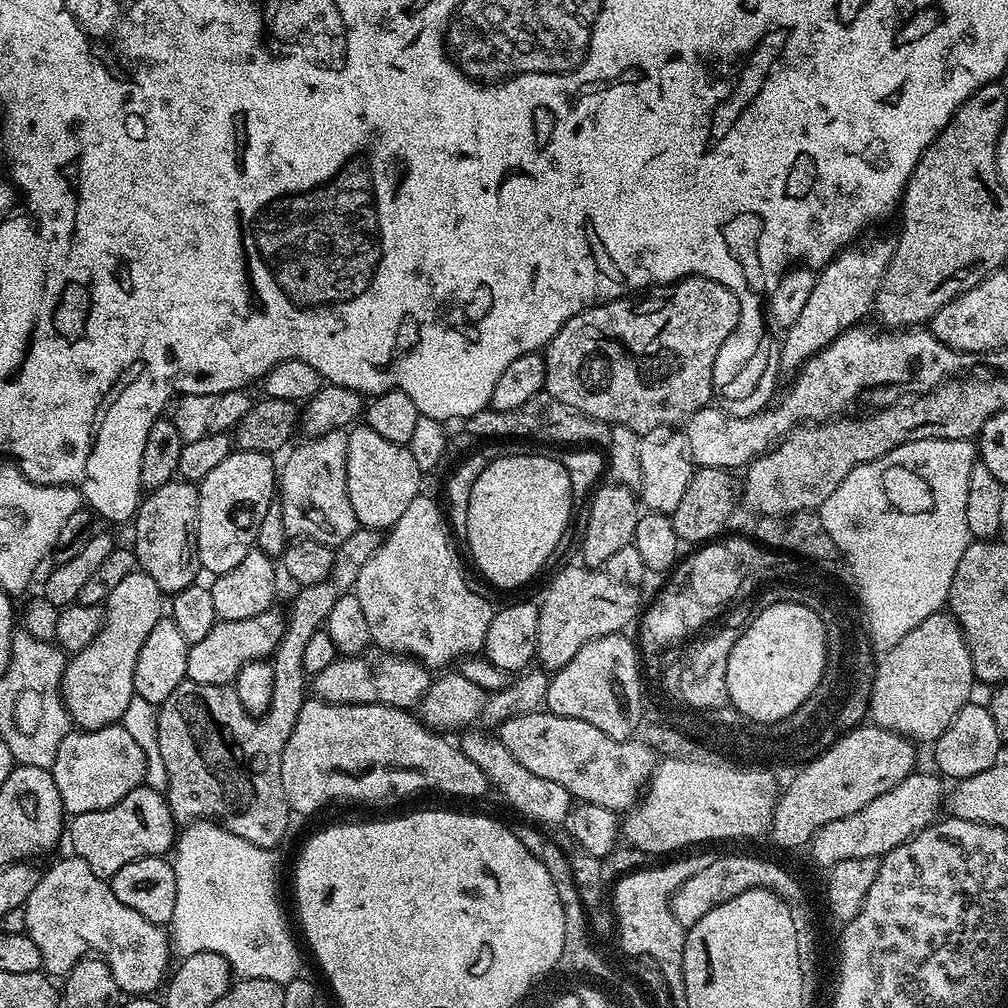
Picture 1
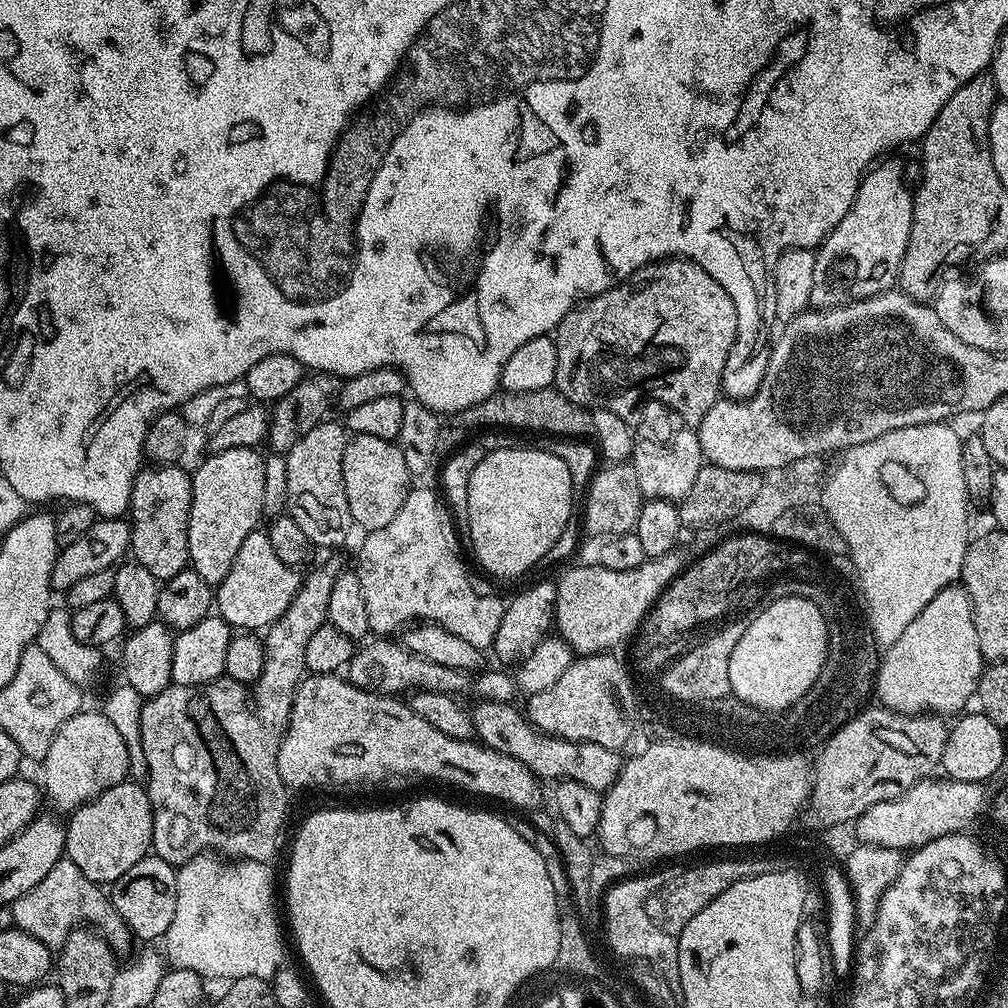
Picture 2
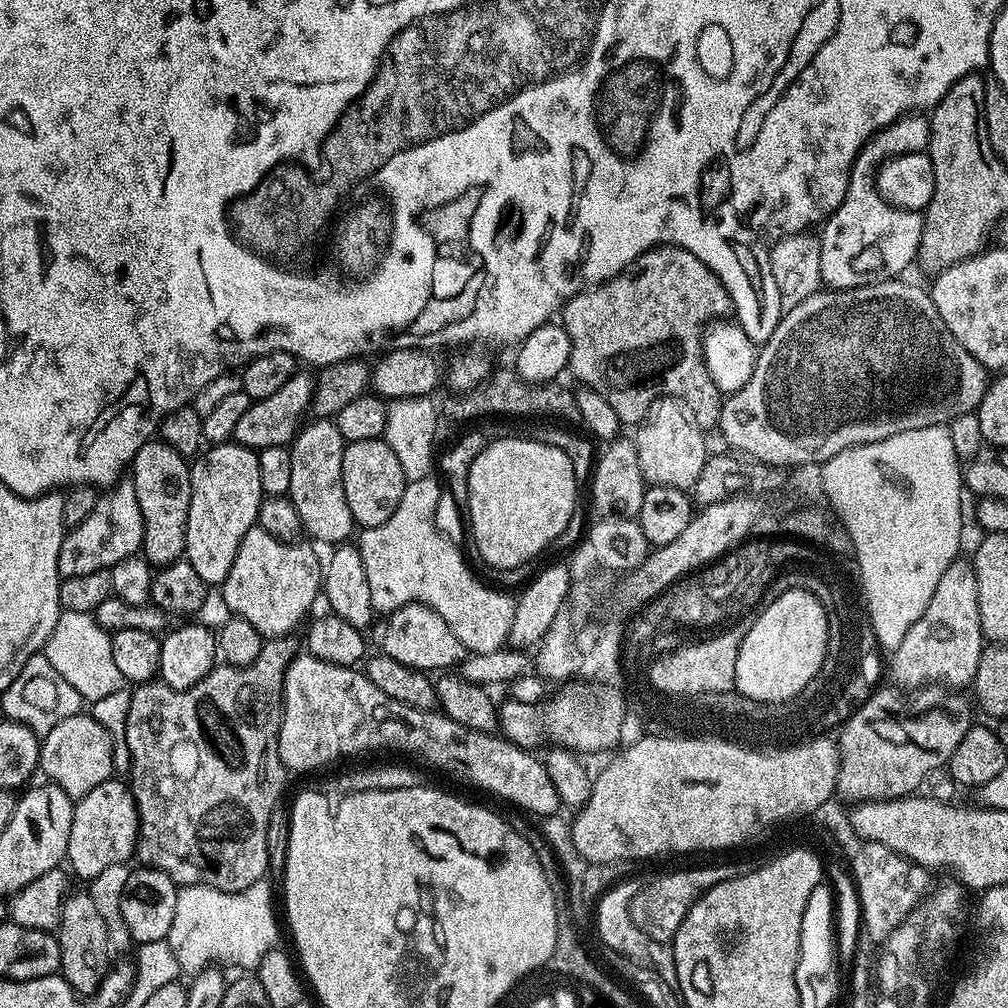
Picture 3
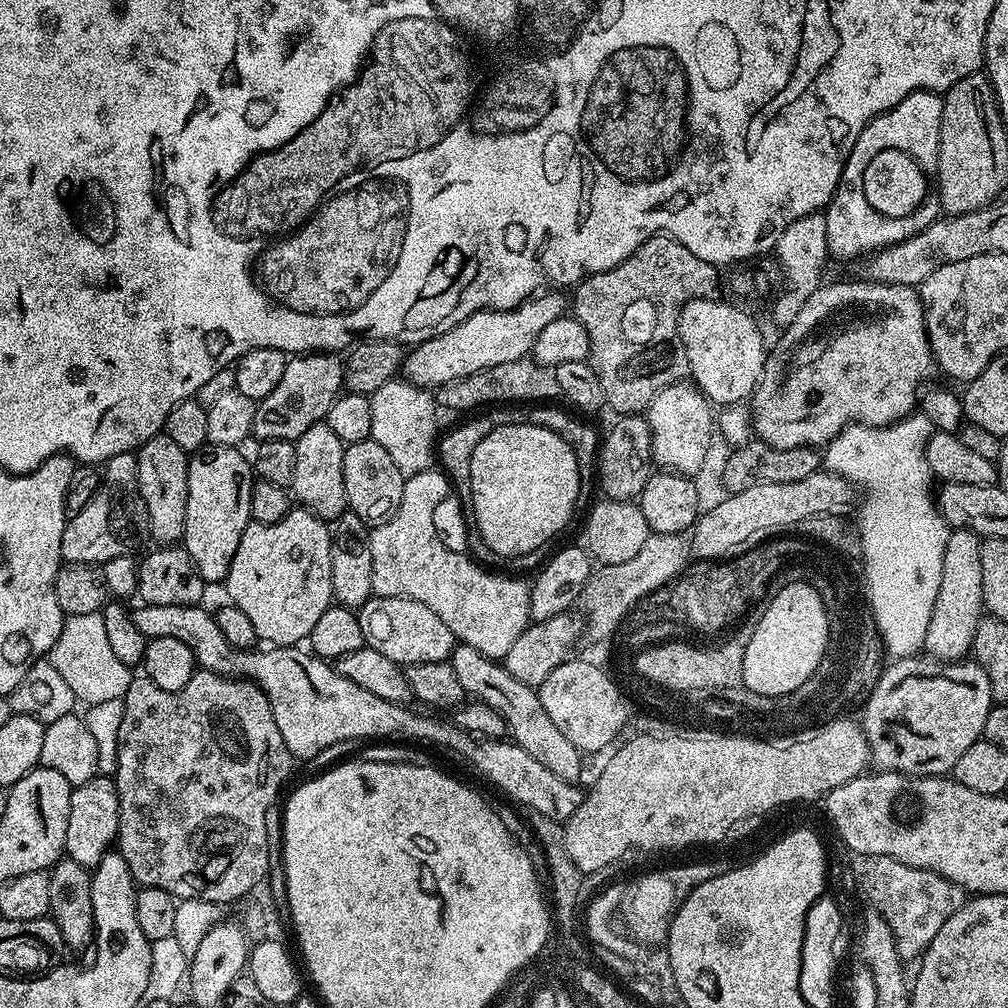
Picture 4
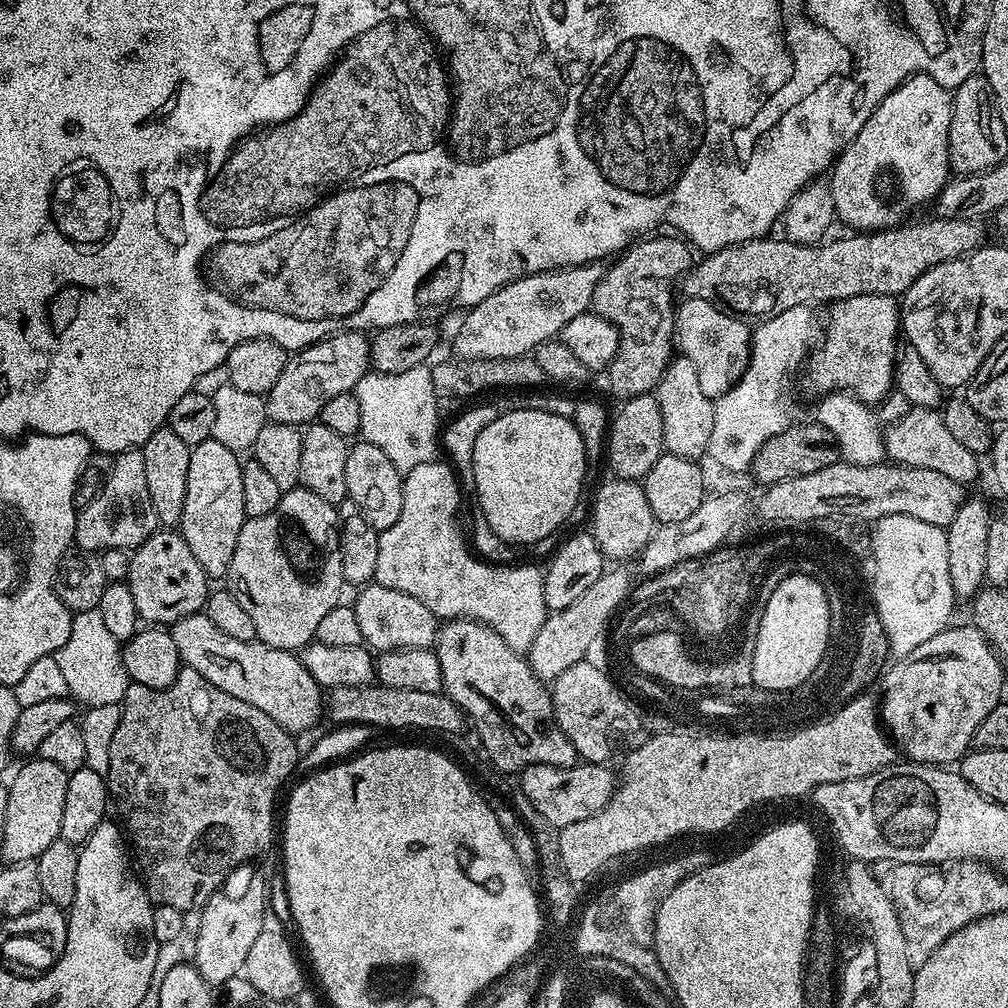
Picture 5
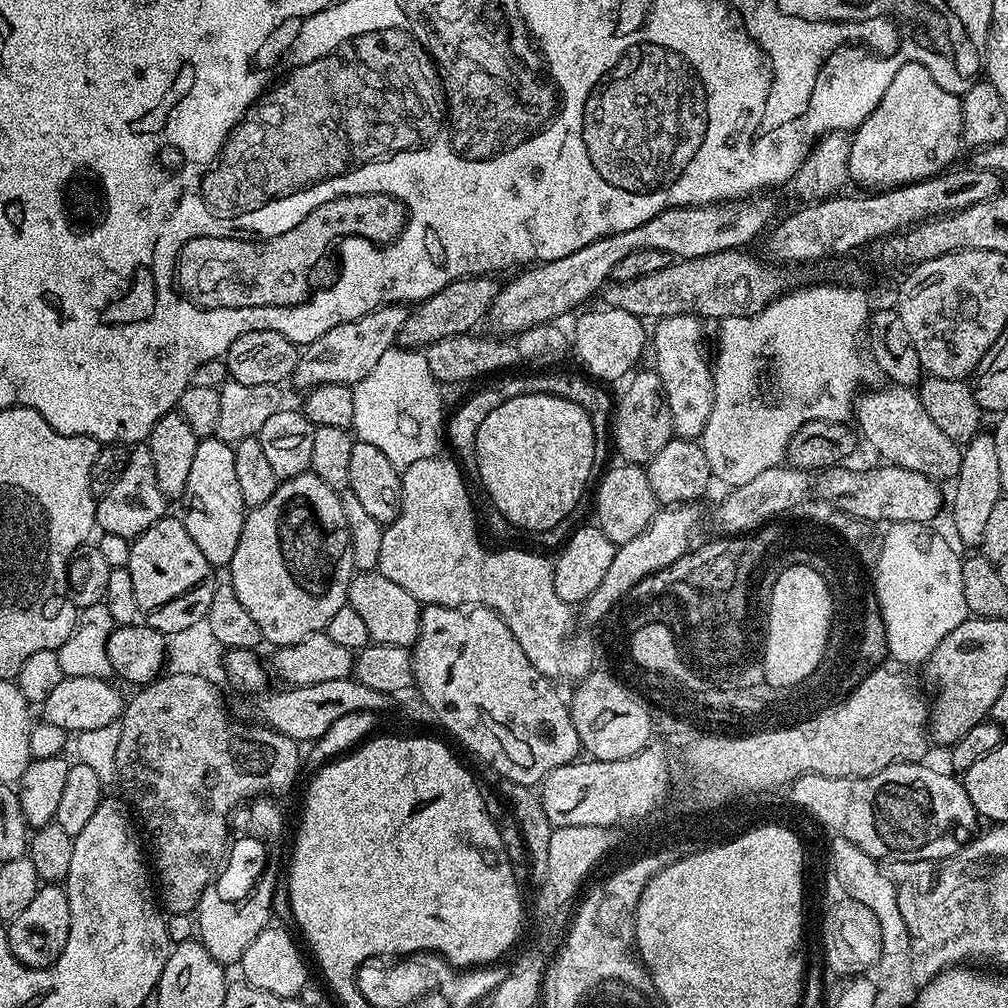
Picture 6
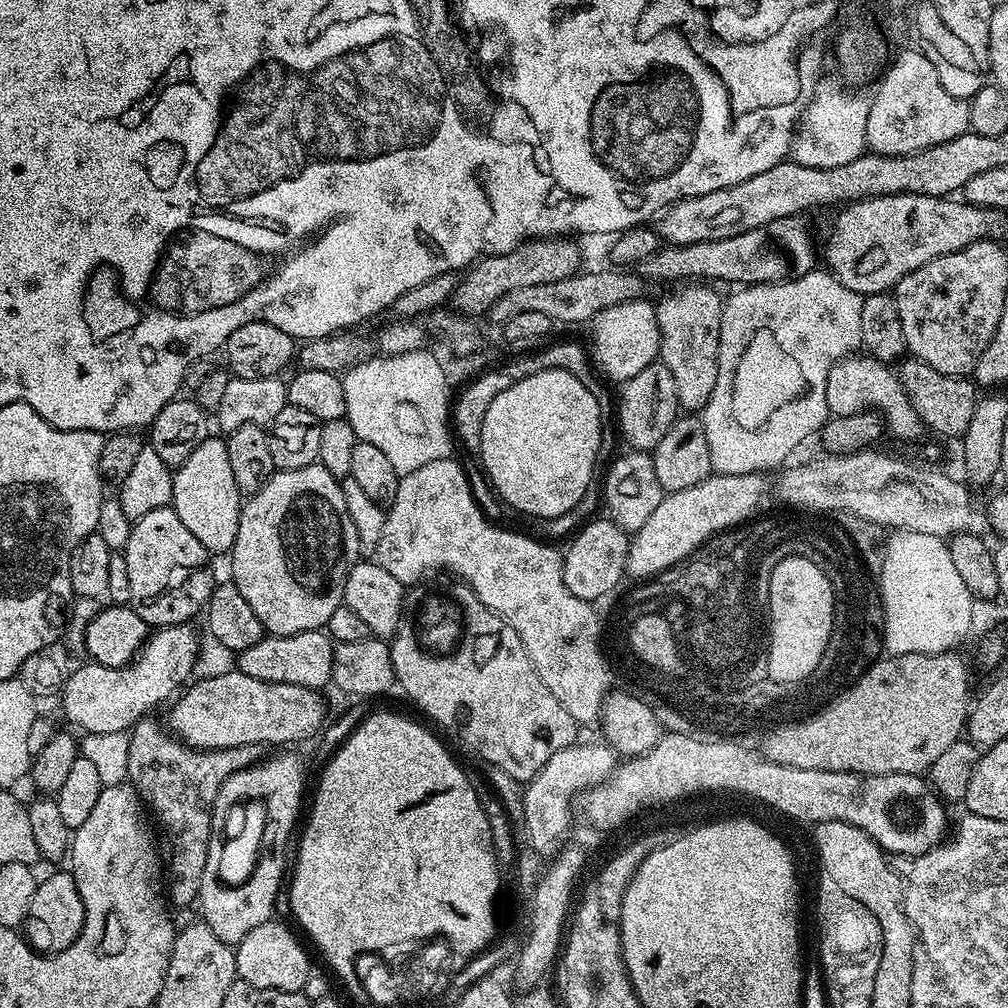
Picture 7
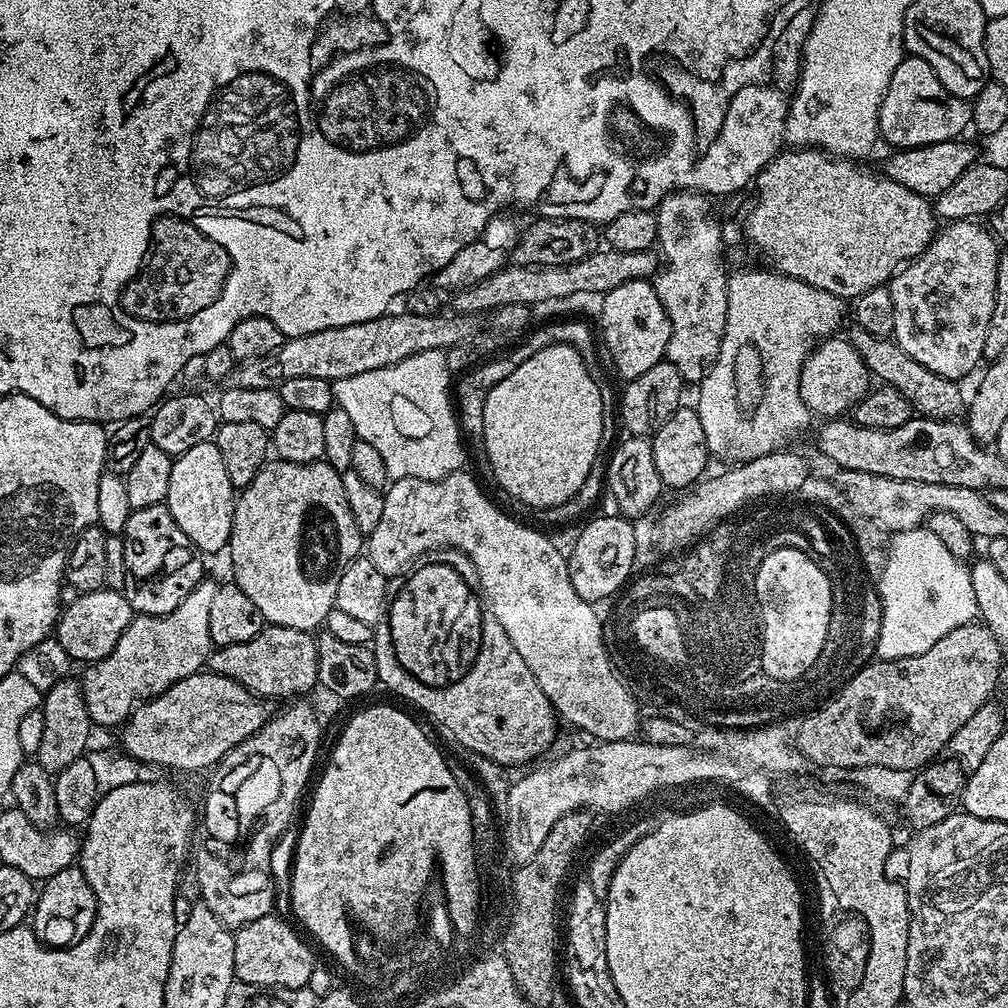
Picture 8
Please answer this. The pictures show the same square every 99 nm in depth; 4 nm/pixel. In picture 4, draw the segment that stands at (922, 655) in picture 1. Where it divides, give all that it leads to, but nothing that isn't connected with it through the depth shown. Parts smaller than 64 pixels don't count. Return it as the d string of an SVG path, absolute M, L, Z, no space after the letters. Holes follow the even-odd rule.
M953 528L946 538L946 554L942 558L942 583L930 626L926 626L923 651L929 657L951 662L965 659L971 653L972 639L985 615L982 598L982 540L971 528Z

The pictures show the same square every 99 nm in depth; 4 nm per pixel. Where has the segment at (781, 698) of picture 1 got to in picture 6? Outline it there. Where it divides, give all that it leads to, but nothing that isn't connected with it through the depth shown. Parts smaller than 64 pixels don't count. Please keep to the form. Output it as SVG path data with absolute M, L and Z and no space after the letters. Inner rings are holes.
M792 562L784 566L782 574L772 587L772 597L768 603L768 622L764 633L766 644L766 678L786 680L803 678L804 672L811 671L814 658L819 657L820 647L828 641L828 631L832 625L832 594L826 579L808 562Z

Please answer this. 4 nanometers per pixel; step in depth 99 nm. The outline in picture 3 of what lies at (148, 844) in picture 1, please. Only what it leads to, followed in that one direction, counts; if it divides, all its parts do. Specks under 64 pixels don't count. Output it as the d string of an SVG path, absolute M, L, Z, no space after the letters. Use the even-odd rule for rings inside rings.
M119 779L102 782L102 786L94 786L90 794L75 801L66 864L84 880L92 880L95 876L126 863L128 859L133 859L140 819L131 787L123 779Z

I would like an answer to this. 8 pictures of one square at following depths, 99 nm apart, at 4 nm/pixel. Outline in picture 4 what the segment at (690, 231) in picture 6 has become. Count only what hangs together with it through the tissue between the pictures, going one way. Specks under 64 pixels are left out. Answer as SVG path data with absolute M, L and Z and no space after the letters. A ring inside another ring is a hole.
M548 290L516 308L486 308L483 312L470 314L470 318L458 322L449 332L419 341L413 347L416 349L404 357L403 379L419 388L435 390L470 374L478 374L490 366L525 359L531 353L534 342L538 342L538 334L542 334L554 318L565 315L566 300L560 296L563 295L559 291Z

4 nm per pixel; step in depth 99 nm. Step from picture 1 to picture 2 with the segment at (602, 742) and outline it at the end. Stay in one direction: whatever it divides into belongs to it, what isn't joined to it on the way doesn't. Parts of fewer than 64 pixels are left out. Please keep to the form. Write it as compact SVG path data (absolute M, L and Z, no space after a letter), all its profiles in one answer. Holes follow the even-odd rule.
M480 700L471 705L470 719L475 739L488 748L514 757L522 762L535 776L545 781L573 780L590 786L595 792L603 793L611 788L622 767L619 751L598 746L594 742L563 740L560 736L548 736L529 724L523 711L516 709L515 703L495 704L489 700Z

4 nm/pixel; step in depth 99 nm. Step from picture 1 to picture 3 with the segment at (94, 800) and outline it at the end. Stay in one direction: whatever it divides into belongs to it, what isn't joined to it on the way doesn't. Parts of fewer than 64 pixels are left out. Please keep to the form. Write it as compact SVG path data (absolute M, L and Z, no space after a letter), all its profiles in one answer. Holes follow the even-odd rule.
M90 714L71 716L54 730L50 730L40 742L40 767L51 783L58 785L73 800L81 800L94 786L102 786L102 782L113 779L112 743L110 736L102 725Z

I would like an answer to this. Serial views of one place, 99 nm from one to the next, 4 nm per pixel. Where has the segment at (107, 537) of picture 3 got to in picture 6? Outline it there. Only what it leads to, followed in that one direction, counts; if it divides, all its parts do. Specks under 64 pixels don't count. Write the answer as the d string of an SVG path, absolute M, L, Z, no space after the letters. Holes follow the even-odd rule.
M141 442L128 453L128 465L122 478L96 501L96 528L126 538L129 542L141 536L154 522L165 515L166 498L158 490L158 474L154 474L154 458L150 458L147 443Z

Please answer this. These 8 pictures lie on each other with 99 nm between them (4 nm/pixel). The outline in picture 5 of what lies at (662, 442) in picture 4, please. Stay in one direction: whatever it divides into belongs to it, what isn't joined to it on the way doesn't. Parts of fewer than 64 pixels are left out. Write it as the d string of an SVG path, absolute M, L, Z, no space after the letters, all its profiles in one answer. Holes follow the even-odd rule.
M680 354L671 360L656 384L654 395L662 410L665 452L691 460L700 458L700 455L703 457L710 446L710 434L714 431L714 400L702 394L697 371L690 358Z

